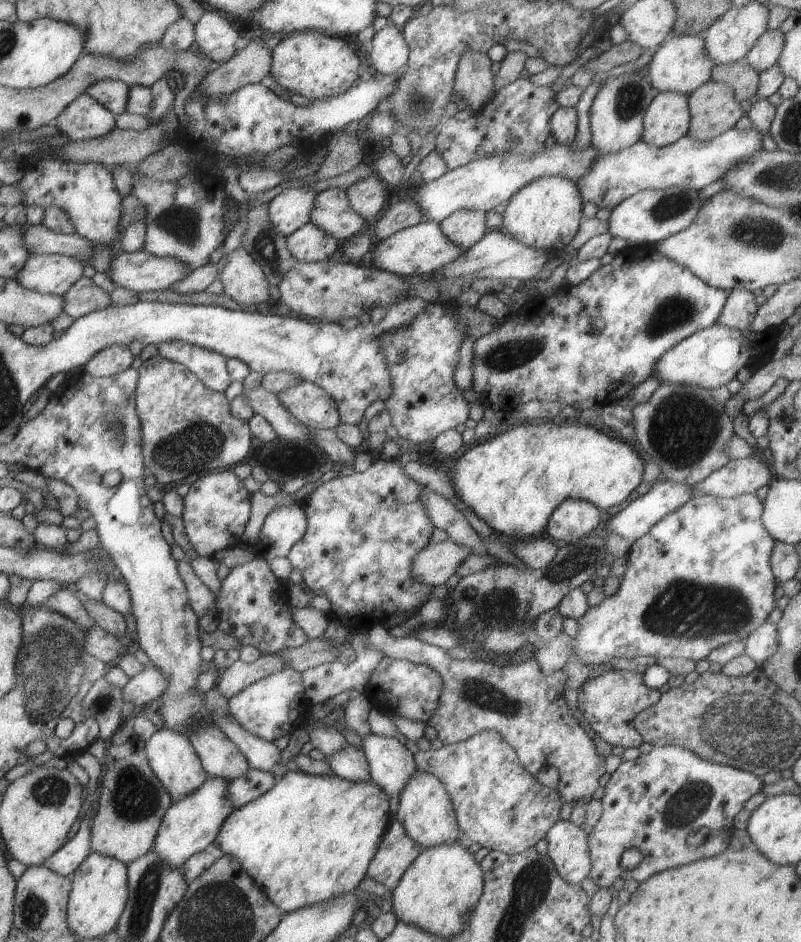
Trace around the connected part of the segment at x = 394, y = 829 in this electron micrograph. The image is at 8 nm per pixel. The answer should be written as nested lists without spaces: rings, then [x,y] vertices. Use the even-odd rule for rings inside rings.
[[[399,821],[391,822],[379,850],[368,866],[366,877],[394,891],[404,872],[407,872],[422,850],[418,842],[408,837]]]

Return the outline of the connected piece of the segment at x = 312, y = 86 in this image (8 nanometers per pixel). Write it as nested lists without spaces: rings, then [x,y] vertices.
[[[303,30],[282,39],[272,51],[271,74],[291,94],[314,101],[338,97],[359,81],[360,58],[342,37],[317,30]]]

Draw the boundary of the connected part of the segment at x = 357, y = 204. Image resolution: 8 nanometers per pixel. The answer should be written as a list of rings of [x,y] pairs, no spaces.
[[[377,174],[354,182],[345,190],[350,206],[364,219],[371,221],[386,206],[388,185],[380,180]]]

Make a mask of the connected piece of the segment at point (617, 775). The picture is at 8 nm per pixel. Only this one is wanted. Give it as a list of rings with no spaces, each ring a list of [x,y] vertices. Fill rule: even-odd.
[[[666,746],[655,747],[650,754],[642,754],[636,760],[630,760],[628,762],[622,761],[618,769],[611,775],[610,781],[605,786],[605,796],[601,802],[603,805],[603,814],[600,821],[593,827],[592,832],[589,834],[589,850],[591,855],[591,870],[588,878],[596,880],[600,887],[610,888],[613,886],[613,882],[616,878],[626,880],[636,880],[639,884],[651,878],[653,875],[659,874],[664,870],[669,870],[675,867],[685,866],[695,861],[706,859],[724,850],[727,850],[729,845],[729,838],[736,831],[733,819],[744,809],[745,803],[758,792],[761,792],[764,782],[762,778],[751,774],[750,772],[730,767],[729,765],[720,765],[719,763],[712,763],[708,760],[700,759],[692,750],[678,747],[678,746]],[[630,848],[636,848],[642,854],[642,861],[638,864],[638,867],[634,869],[624,869],[621,866],[622,856],[626,850]]]

